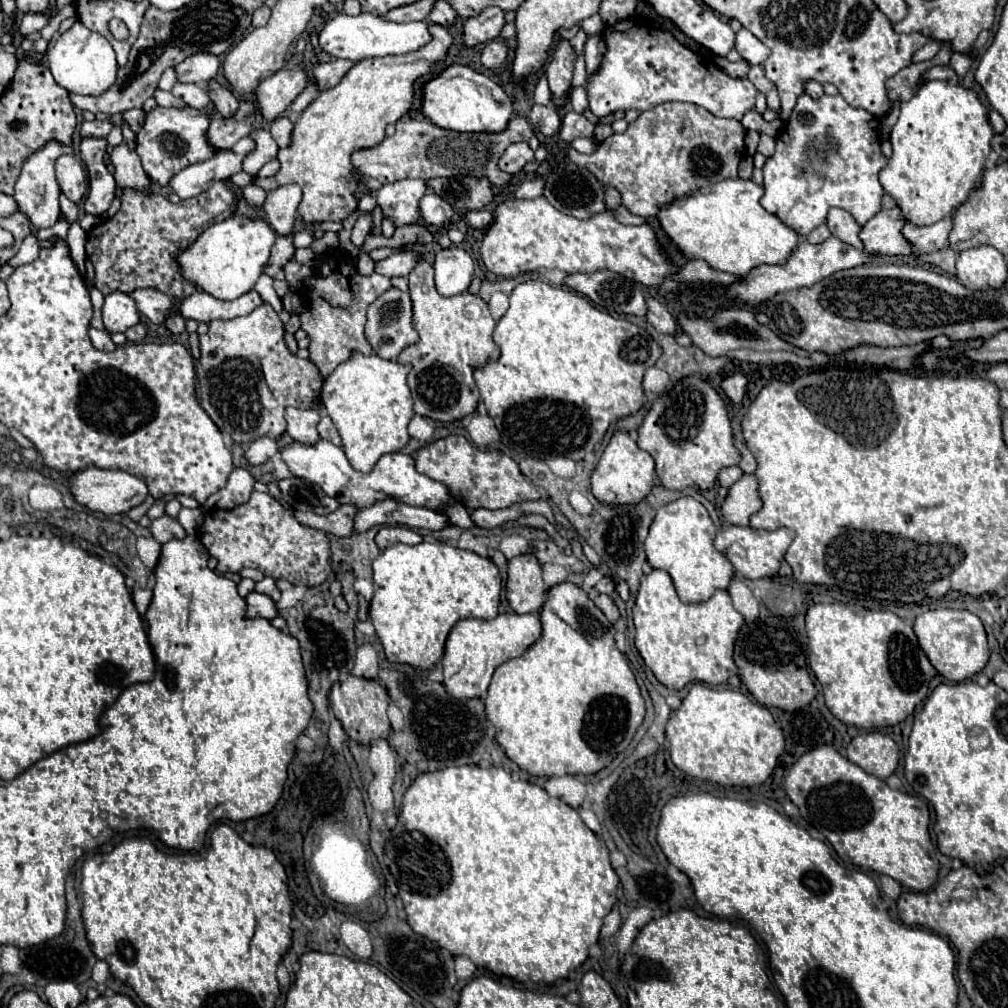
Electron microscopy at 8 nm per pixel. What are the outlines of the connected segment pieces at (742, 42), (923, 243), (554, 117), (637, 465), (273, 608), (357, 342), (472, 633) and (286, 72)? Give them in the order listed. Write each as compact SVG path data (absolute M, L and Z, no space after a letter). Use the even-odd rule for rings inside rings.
M739 29L737 31L737 39L735 39L735 49L737 53L747 59L751 65L759 65L769 57L769 49L747 29Z
M951 217L941 219L935 225L927 225L927 227L915 227L907 223L901 233L909 241L915 255L925 255L925 253L941 251L947 247L947 235L951 231L951 225L953 225Z
M533 105L529 121L535 129L539 129L545 137L559 135L561 117L553 105Z
M615 431L591 475L591 491L595 499L605 505L635 505L651 493L655 483L653 475L655 475L653 457L641 451L627 433Z
M249 593L247 597L247 617L265 617L265 619L273 619L279 615L277 611L277 603L263 593Z
M307 247L307 249L297 249L295 259L299 263L315 267L315 275L305 281L305 285L311 291L307 291L305 295L305 299L309 301L305 301L307 311L301 315L301 327L311 337L309 359L319 367L323 377L331 375L337 365L349 361L355 351L363 355L371 355L373 349L363 335L365 313L367 313L367 307L391 287L391 281L377 273L369 277L359 275L357 269L351 267L351 263L347 263L349 257L339 251L327 255L325 259L317 259L315 253Z
M503 613L491 621L485 619L461 619L447 637L443 655L443 685L455 699L485 697L493 671L505 661L523 655L543 633L537 615Z
M283 67L279 73L267 77L257 89L257 107L265 121L275 121L293 103L293 99L307 87L309 75L299 69Z

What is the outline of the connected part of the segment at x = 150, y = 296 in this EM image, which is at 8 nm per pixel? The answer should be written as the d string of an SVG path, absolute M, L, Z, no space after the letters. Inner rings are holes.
M135 289L129 293L133 297L137 309L147 315L153 323L163 323L169 315L169 309L175 305L175 299L169 295L163 295L157 289Z

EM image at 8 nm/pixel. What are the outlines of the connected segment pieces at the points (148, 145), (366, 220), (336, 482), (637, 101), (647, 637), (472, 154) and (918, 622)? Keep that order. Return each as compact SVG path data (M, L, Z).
M207 105L205 109L197 111L191 107L185 109L165 109L157 107L147 113L145 125L137 133L137 155L141 159L141 165L145 173L155 181L157 185L165 187L173 175L177 175L181 169L193 163L201 163L213 155L213 147L207 143L207 127L209 127L209 115L213 111L213 105Z
M372 213L361 215L352 229L351 243L358 247L363 245L366 236L372 231L371 215Z
M323 439L317 445L293 443L281 451L281 457L289 465L293 475L321 485L321 489L329 497L335 497L339 503L349 503L359 509L365 509L365 507L369 507L377 501L385 501L385 499L395 499L405 505L421 505L421 507L427 507L433 511L443 511L447 505L457 503L453 493L447 489L447 485L419 473L415 469L415 459L407 453L383 455L379 459L379 463L375 465L375 469L367 475L355 471L349 465L341 447L333 445L331 441L323 441Z
M633 25L633 27L625 29L625 31L615 27L615 31L609 31L605 35L605 43L607 43L607 51L603 55L603 61L601 61L599 69L587 77L589 109L593 111L595 117L607 117L607 115L611 115L615 111L627 111L627 109L645 111L645 109L653 109L655 105L665 103L665 101L685 101L685 103L693 103L693 105L705 107L707 111L711 111L717 117L741 119L755 105L757 91L751 85L751 81L747 81L747 79L731 79L731 77L727 77L727 73L723 73L715 65L707 67L693 51L683 47L667 31L663 31L663 41L661 41L661 37L657 33L653 33L651 29L647 29L647 27Z
M653 569L643 577L635 605L633 623L637 629L635 647L657 681L671 691L687 683L721 685L737 673L733 663L733 645L743 625L743 617L733 609L727 591L717 591L709 601L685 605L679 601L667 571Z
M515 115L509 119L507 129L501 133L457 133L447 131L433 125L429 119L401 119L393 137L385 137L383 143L371 149L355 151L353 165L359 171L361 179L377 179L383 185L395 183L399 179L433 179L433 177L455 177L455 175L469 175L469 177L485 177L491 185L505 185L513 179L513 175L499 169L499 159L507 151L507 147L515 141L529 141L533 129L527 119Z
M935 609L919 615L915 619L915 635L919 639L919 647L931 661L931 665L949 681L961 683L973 675L977 675L989 661L989 647L987 647L987 633L979 621L969 611L955 611L955 609Z

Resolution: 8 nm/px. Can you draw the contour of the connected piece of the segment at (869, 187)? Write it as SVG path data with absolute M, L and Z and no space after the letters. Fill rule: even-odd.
M803 93L791 121L777 137L773 157L763 167L765 195L761 197L761 205L765 211L779 217L801 237L819 227L831 207L849 211L859 225L867 223L881 211L883 187L877 173L887 165L879 149L879 131L875 131L873 123L879 123L875 115L851 107L841 95L815 101ZM805 151L809 155L809 167L799 167Z

